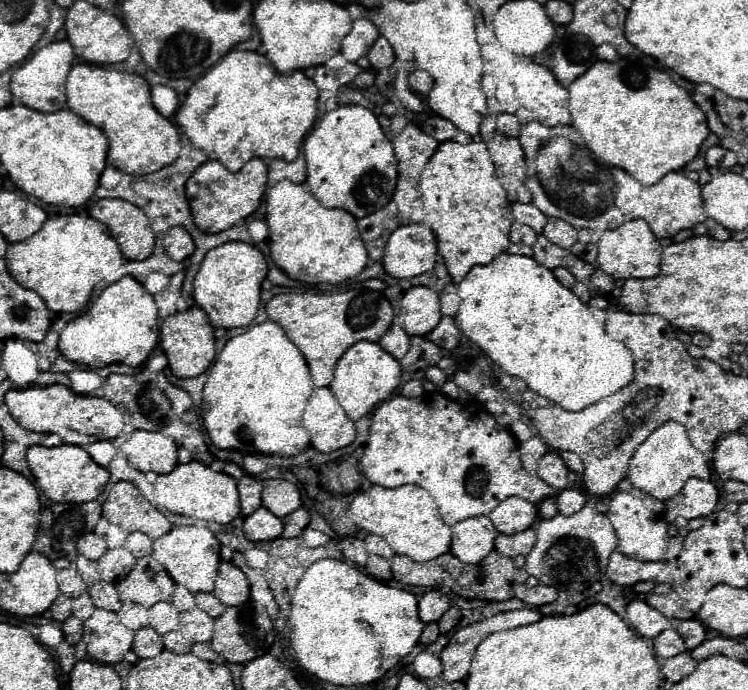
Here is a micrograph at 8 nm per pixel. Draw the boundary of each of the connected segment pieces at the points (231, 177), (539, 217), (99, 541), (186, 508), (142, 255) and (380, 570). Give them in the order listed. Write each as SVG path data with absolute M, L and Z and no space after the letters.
M261 157L249 159L237 173L227 171L219 161L205 161L185 185L185 199L189 199L189 209L195 225L203 233L221 233L235 223L244 221L259 207L267 183L267 161Z
M511 203L509 205L509 213L513 217L513 221L531 227L535 233L541 233L545 223L549 221L547 215L543 215L535 205L523 205L523 203Z
M85 533L79 539L79 553L91 561L97 561L105 551L107 551L107 545L103 537L99 537L97 533Z
M197 461L179 463L171 473L159 475L155 481L155 501L173 513L217 523L231 523L239 515L237 481L231 475L215 473Z
M99 199L91 207L91 215L109 227L125 259L141 261L151 255L155 233L139 207L123 199Z
M369 555L369 559L367 559L367 571L371 573L371 577L375 577L379 581L391 581L393 579L389 561L379 557L379 555Z

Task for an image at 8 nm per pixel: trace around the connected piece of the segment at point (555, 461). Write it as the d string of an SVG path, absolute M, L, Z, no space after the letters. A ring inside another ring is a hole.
M553 451L545 453L541 457L537 469L535 469L535 475L539 479L543 479L553 489L565 489L567 487L567 473L569 473L567 463Z

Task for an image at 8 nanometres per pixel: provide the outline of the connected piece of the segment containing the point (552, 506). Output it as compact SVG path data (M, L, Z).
M549 495L549 497L543 499L543 503L539 507L539 513L541 513L543 519L551 519L553 515L557 515L557 503L555 503L553 495Z

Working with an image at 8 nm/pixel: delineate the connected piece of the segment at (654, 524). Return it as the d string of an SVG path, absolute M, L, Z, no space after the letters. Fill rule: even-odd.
M615 491L609 499L609 521L619 539L617 551L639 561L665 561L669 547L669 521L655 511L649 511L641 497L633 491Z

